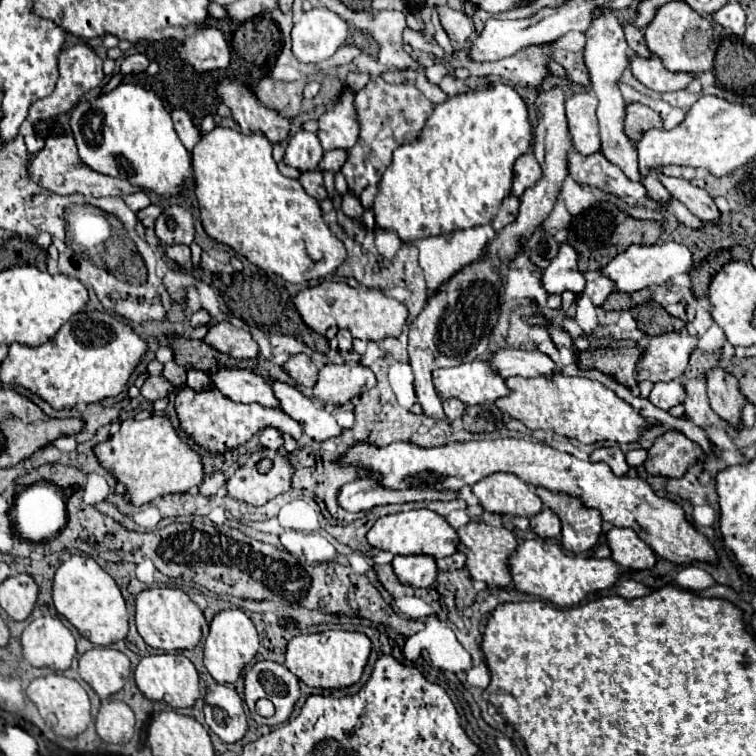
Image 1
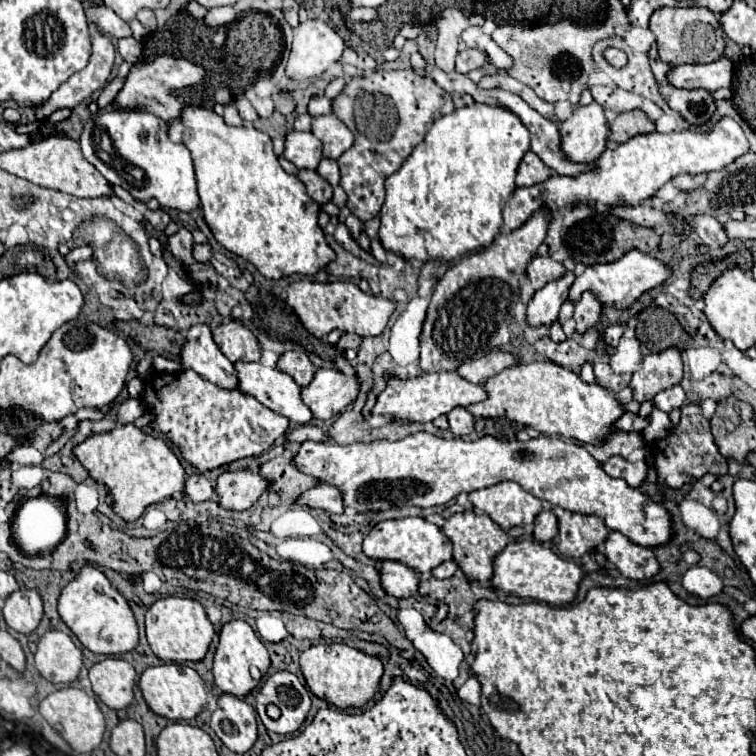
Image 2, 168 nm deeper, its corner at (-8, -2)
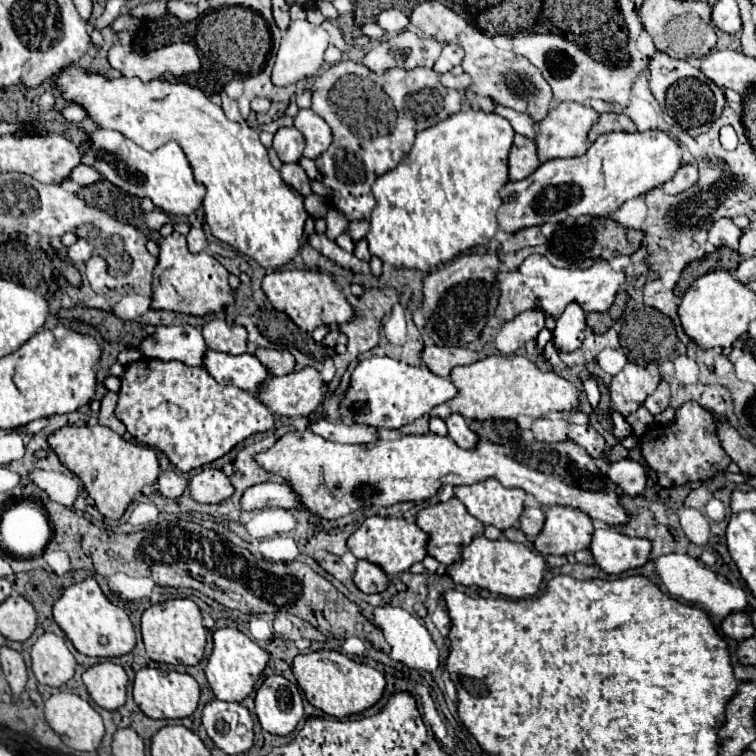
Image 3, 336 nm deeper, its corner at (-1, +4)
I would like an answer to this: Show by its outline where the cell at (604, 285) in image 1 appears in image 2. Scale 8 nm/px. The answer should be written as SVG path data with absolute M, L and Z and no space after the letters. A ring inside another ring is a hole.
M585 291L579 299L579 303L575 303L575 313L573 319L577 323L577 331L587 331L589 327L593 327L595 323L599 323L601 319L601 309L603 305L595 299L593 291Z

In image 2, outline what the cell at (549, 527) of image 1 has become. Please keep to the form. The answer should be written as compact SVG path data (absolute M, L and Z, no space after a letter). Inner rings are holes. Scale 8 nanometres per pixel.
M541 511L535 519L535 529L533 529L533 537L541 543L549 543L557 537L559 533L559 523L553 511Z

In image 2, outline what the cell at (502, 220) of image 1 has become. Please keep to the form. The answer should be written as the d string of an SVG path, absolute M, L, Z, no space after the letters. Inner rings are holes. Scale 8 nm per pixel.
M721 117L715 121L707 131L677 131L677 133L647 133L629 139L627 143L617 145L617 149L607 149L597 161L593 171L581 173L577 177L551 177L541 185L515 189L511 199L505 205L505 229L521 227L533 211L537 211L543 203L551 203L553 211L573 205L573 203L603 203L603 205L617 205L629 203L639 205L641 201L653 197L669 179L681 173L711 173L721 171L723 167L731 165L737 157L749 151L749 141L743 129L731 119Z

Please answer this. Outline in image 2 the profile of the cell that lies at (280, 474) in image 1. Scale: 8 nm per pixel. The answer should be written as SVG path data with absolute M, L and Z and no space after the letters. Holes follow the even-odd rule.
M225 471L219 475L215 491L219 495L219 503L225 509L243 511L255 505L259 497L267 493L267 487L271 487L271 483L267 483L267 479L263 479L259 473Z

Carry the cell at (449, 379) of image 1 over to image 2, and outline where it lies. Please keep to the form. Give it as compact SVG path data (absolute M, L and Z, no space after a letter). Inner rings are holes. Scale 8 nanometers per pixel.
M439 371L439 373L425 373L419 377L413 377L409 381L399 381L391 377L387 383L387 389L377 397L377 403L373 407L373 415L393 415L397 421L433 421L439 415L449 413L455 407L467 407L473 403L479 403L487 399L487 391L483 385L467 383L467 379L459 377L455 371Z

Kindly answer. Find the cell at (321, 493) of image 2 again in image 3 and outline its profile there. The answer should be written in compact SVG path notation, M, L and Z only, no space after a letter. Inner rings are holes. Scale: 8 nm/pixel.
M270 477L264 483L248 487L242 497L240 505L244 511L254 511L254 509L266 509L266 507L300 507L300 499L296 493L284 483L280 477Z

